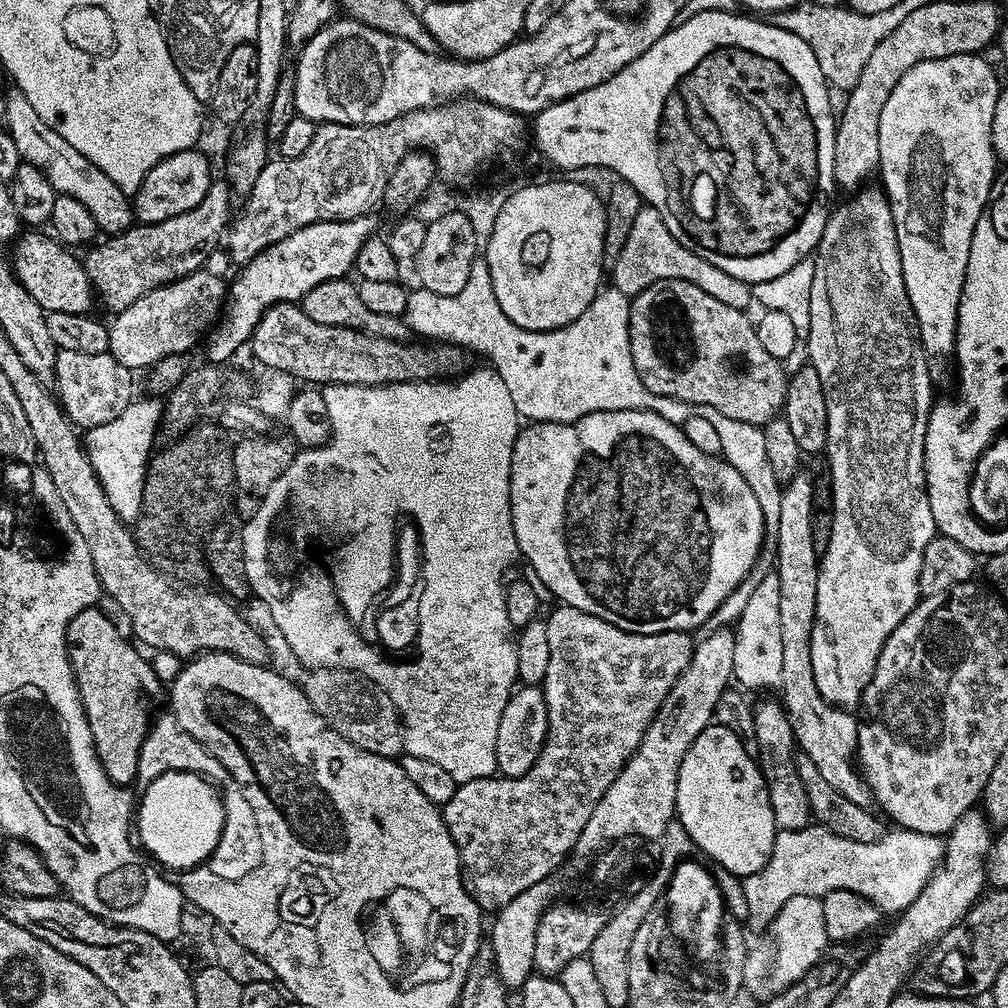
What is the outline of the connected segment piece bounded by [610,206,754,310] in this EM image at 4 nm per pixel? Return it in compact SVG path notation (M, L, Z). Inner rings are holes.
M641 206L638 210L638 218L634 218L634 226L630 226L630 234L626 237L626 239L619 245L618 251L615 253L616 261L611 261L610 264L610 272L612 268L612 280L614 283L615 291L621 292L622 295L627 296L629 298L636 296L639 294L642 290L646 290L651 286L652 284L656 284L659 280L684 280L688 284L693 284L694 286L698 286L702 291L704 291L706 294L710 294L714 298L718 298L718 302L726 302L726 306L730 306L731 308L739 308L741 310L747 309L747 304L750 305L753 303L754 300L754 292L753 289L750 287L750 285L745 282L745 280L739 280L738 278L734 278L730 274L726 274L722 270L718 270L718 266L714 266L710 262L706 262L704 259L702 259L701 256L699 256L696 252L693 252L691 248L687 248L686 245L680 243L679 240L677 240L674 233L671 232L671 230L666 226L666 222L662 222L662 214L658 214L658 210L651 206Z

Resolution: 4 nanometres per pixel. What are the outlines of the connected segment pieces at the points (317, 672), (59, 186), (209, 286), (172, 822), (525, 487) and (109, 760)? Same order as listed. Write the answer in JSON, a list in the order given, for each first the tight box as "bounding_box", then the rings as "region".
[{"bounding_box":[302,666,404,758],"region":[[[317,666],[307,673],[302,687],[310,706],[342,738],[370,754],[389,758],[400,758],[404,751],[404,725],[400,712],[394,706],[390,694],[382,690],[367,676],[358,672],[349,672],[347,668],[329,668]]]},{"bounding_box":[4,90,134,230],"region":[[[12,90],[12,93],[4,100],[4,120],[6,129],[11,134],[21,161],[32,164],[38,170],[44,172],[45,178],[54,186],[57,196],[73,196],[90,210],[97,229],[116,228],[115,230],[127,230],[134,224],[134,204],[129,193],[124,192],[94,162],[90,162],[62,134],[58,134],[46,122],[42,122],[40,115],[30,106],[28,99],[20,91]]]},{"bounding_box":[108,270,226,370],"region":[[[197,270],[163,288],[142,294],[142,298],[119,313],[108,328],[108,352],[112,357],[128,369],[148,370],[164,356],[178,356],[194,347],[200,331],[205,327],[204,332],[217,319],[216,311],[221,311],[226,300],[225,282],[216,280],[215,274],[208,271]]]},{"bounding_box":[136,771,225,871],"region":[[[168,771],[141,795],[136,814],[141,845],[165,869],[190,871],[205,863],[217,848],[225,822],[223,797],[206,780],[196,772]]]},{"bounding_box":[510,410,766,636],"region":[[[651,410],[591,412],[573,424],[532,422],[521,427],[512,447],[510,491],[516,548],[523,559],[525,556],[532,563],[537,578],[560,599],[557,601],[561,605],[602,618],[618,626],[618,630],[623,632],[647,636],[663,632],[691,633],[692,628],[700,628],[704,623],[707,625],[727,596],[751,574],[761,559],[760,547],[764,544],[764,532],[766,533],[765,520],[754,491],[750,490],[742,474],[723,458],[698,450],[698,446],[694,446],[694,442],[686,438],[679,423],[675,424]]]},{"bounding_box":[68,606,162,786],"region":[[[96,606],[84,608],[68,623],[68,657],[72,659],[72,671],[76,673],[76,683],[80,687],[80,700],[84,703],[84,713],[88,718],[88,725],[92,730],[92,737],[96,742],[96,752],[99,753],[100,760],[103,762],[104,769],[107,770],[108,776],[111,777],[116,784],[128,786],[136,779],[136,771],[139,766],[139,754],[143,748],[143,742],[148,736],[149,727],[154,720],[154,713],[152,714],[152,696],[159,694],[160,688],[162,688],[162,682],[154,674],[149,657],[147,655],[145,657],[140,656],[139,650],[141,651],[141,649],[137,647],[131,639],[128,641],[127,638],[120,633],[119,626],[116,625],[106,613],[99,612],[98,609],[99,607]]]}]

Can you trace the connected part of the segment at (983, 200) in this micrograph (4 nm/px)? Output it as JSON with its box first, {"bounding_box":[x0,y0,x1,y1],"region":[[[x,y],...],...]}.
{"bounding_box":[878,54,1002,353],"region":[[[958,54],[918,62],[900,76],[878,118],[878,176],[884,179],[884,195],[892,207],[904,279],[902,292],[912,303],[912,312],[920,323],[919,339],[929,353],[953,351],[970,244],[994,192],[992,179],[998,161],[992,155],[992,123],[1002,84],[996,81],[995,70],[984,58],[980,54]]]}

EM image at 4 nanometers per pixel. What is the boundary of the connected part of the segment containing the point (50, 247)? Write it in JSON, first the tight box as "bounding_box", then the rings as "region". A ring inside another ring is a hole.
{"bounding_box":[14,230,94,313],"region":[[[28,230],[28,233],[26,232],[14,244],[16,279],[24,285],[27,292],[34,298],[34,302],[38,302],[38,306],[44,308],[45,313],[87,313],[92,300],[94,304],[94,293],[81,257],[71,256],[68,253],[71,251],[67,247],[62,246],[60,241],[51,235],[43,236],[40,233],[43,231]]]}

